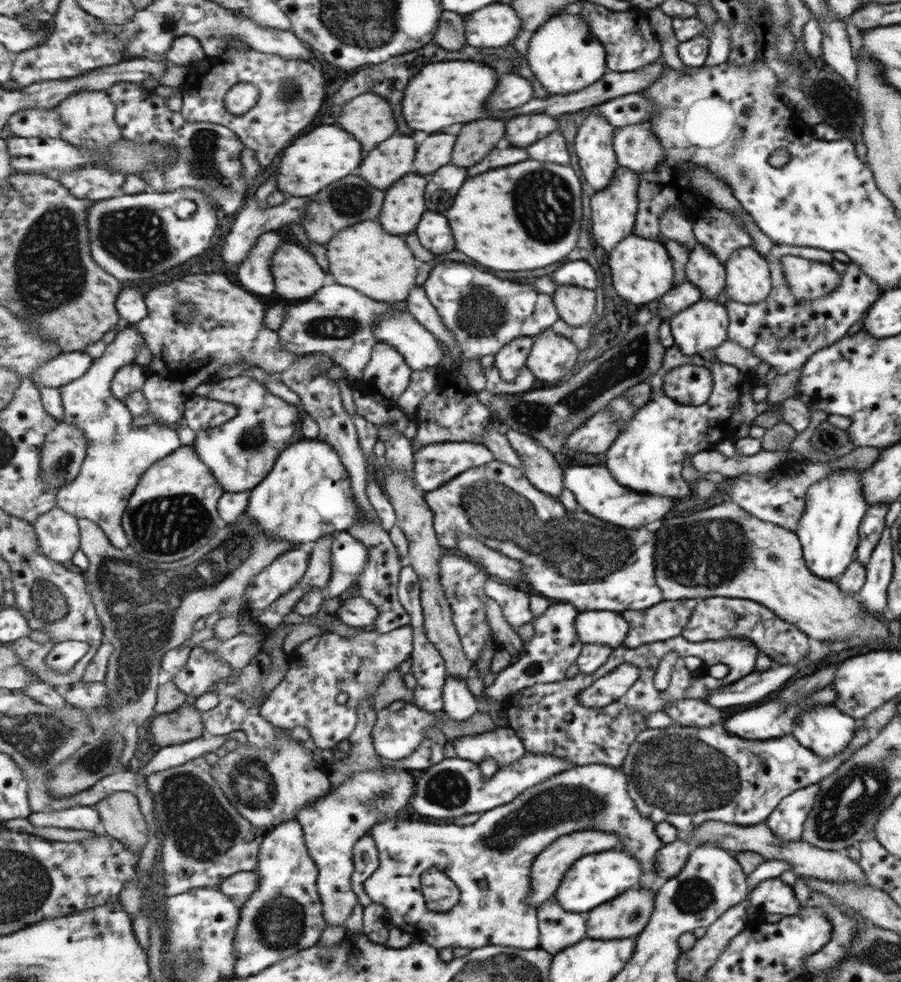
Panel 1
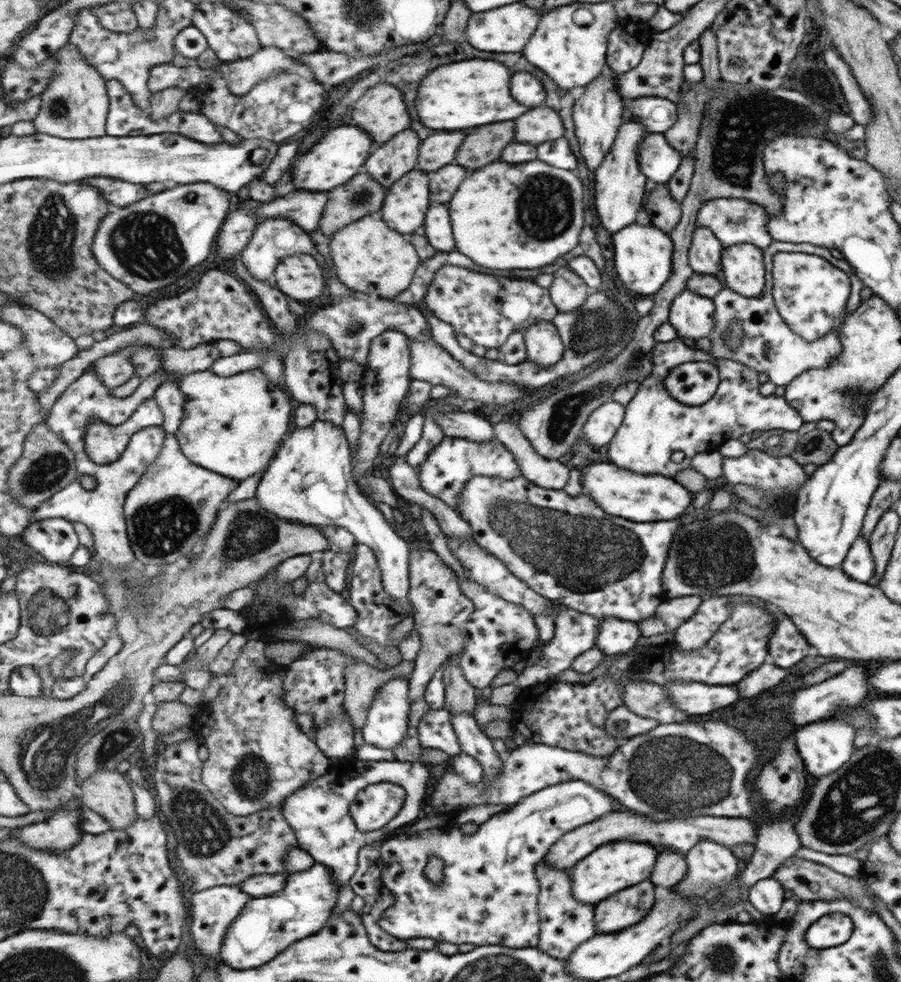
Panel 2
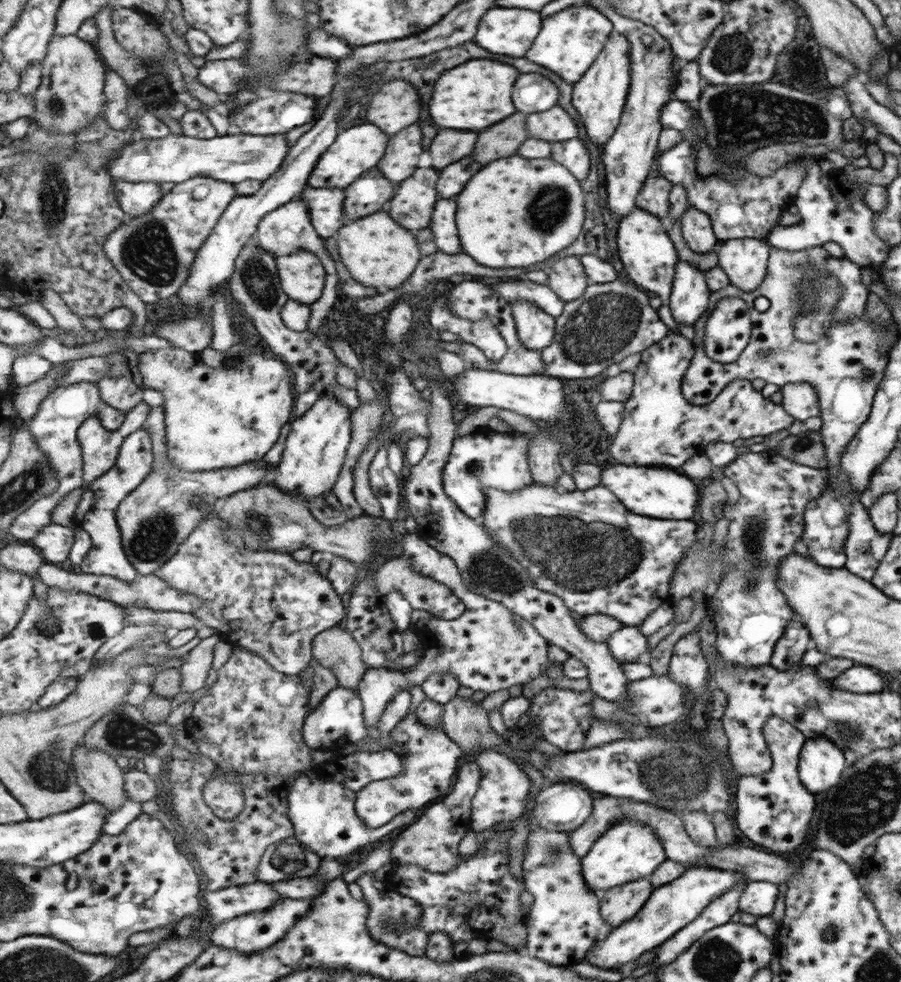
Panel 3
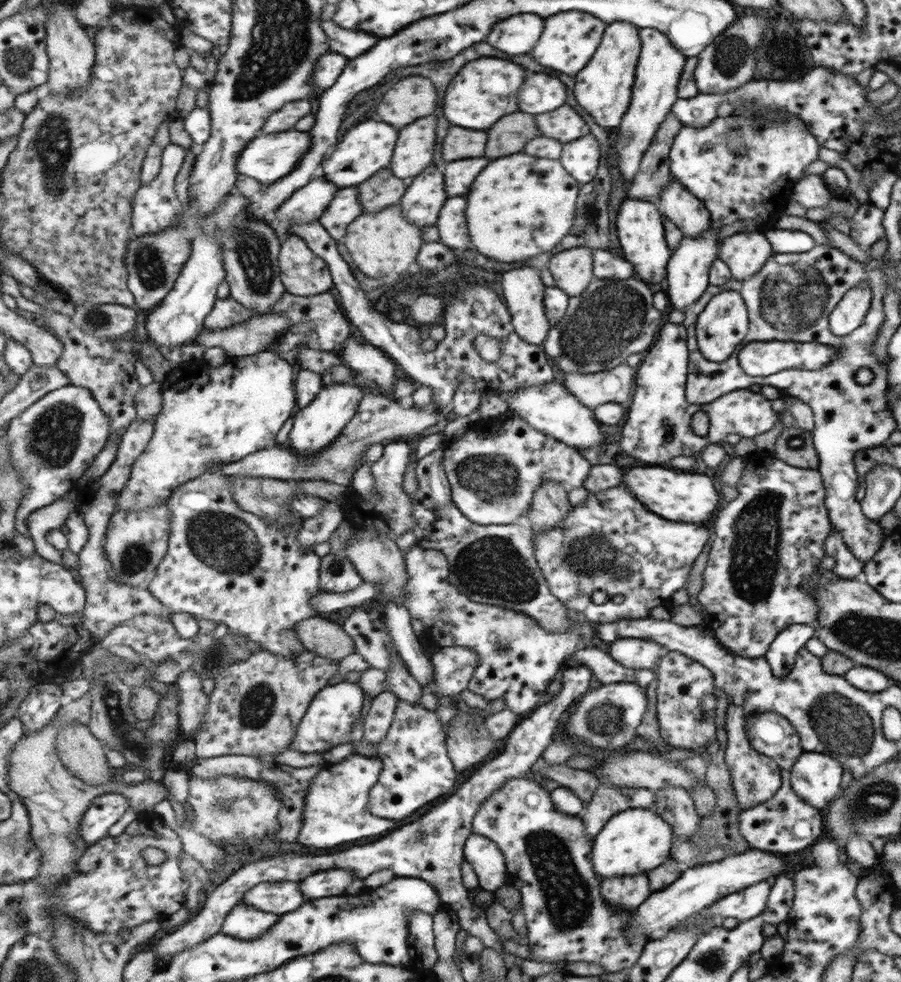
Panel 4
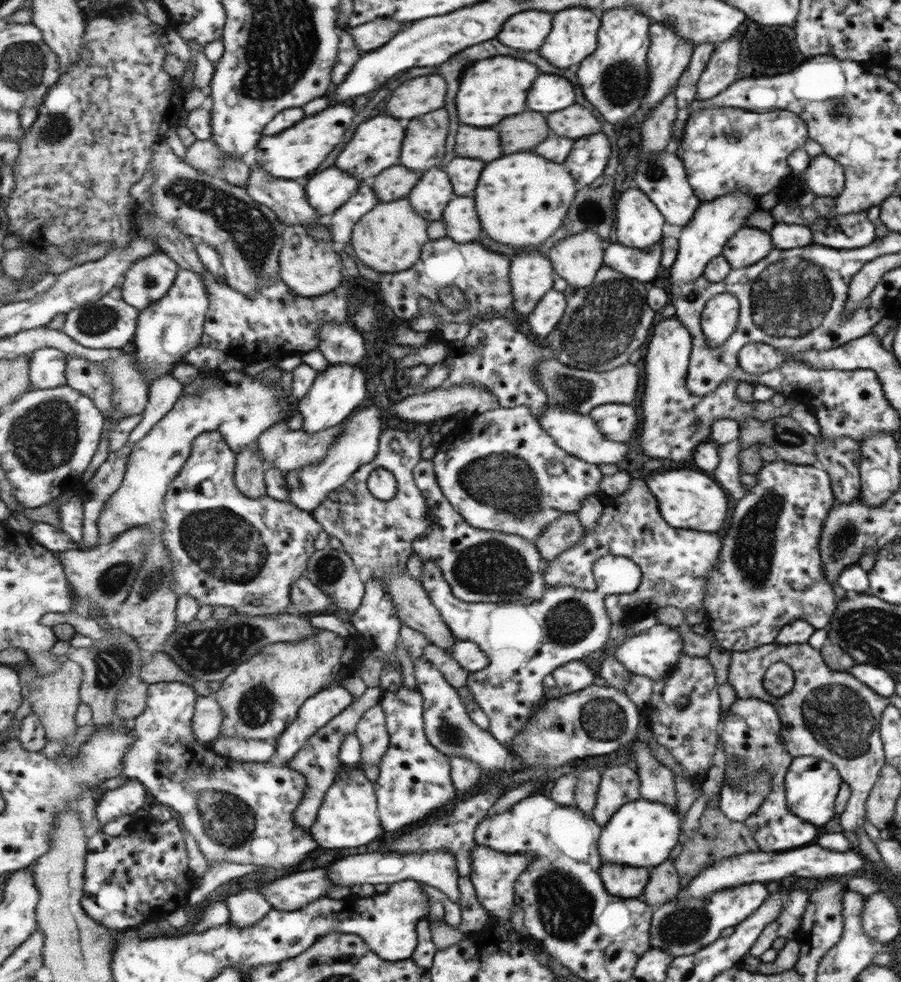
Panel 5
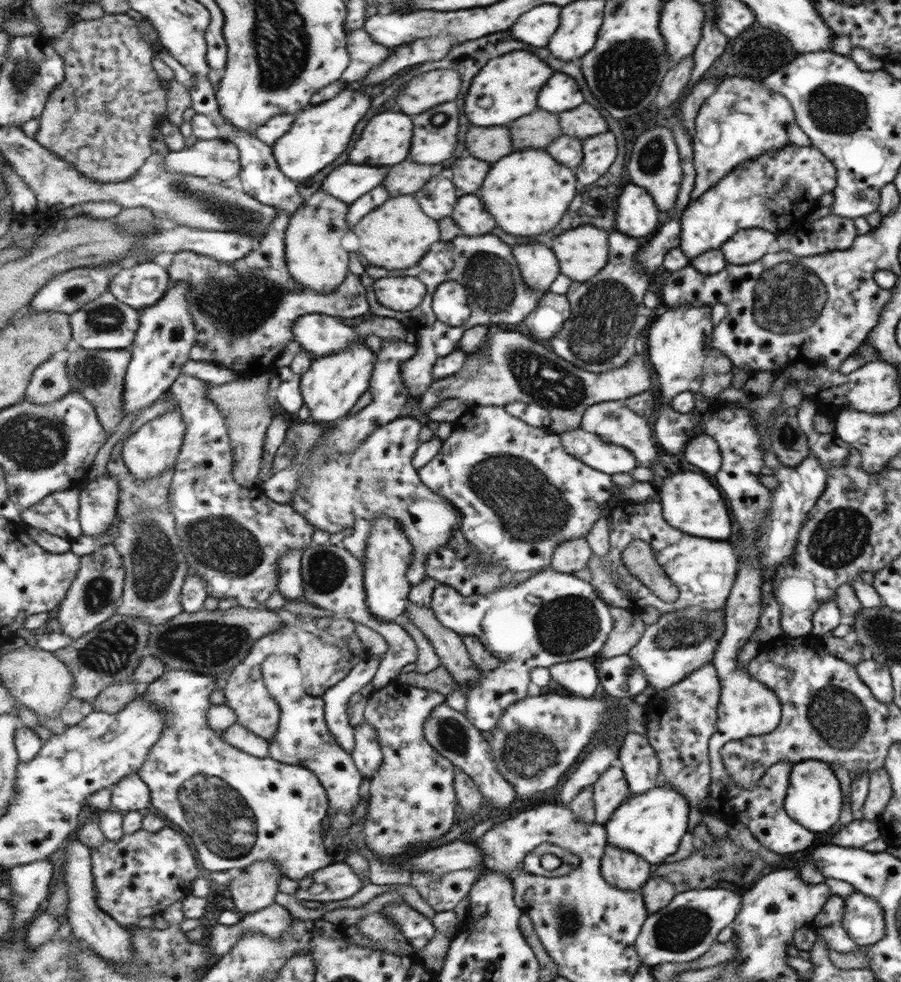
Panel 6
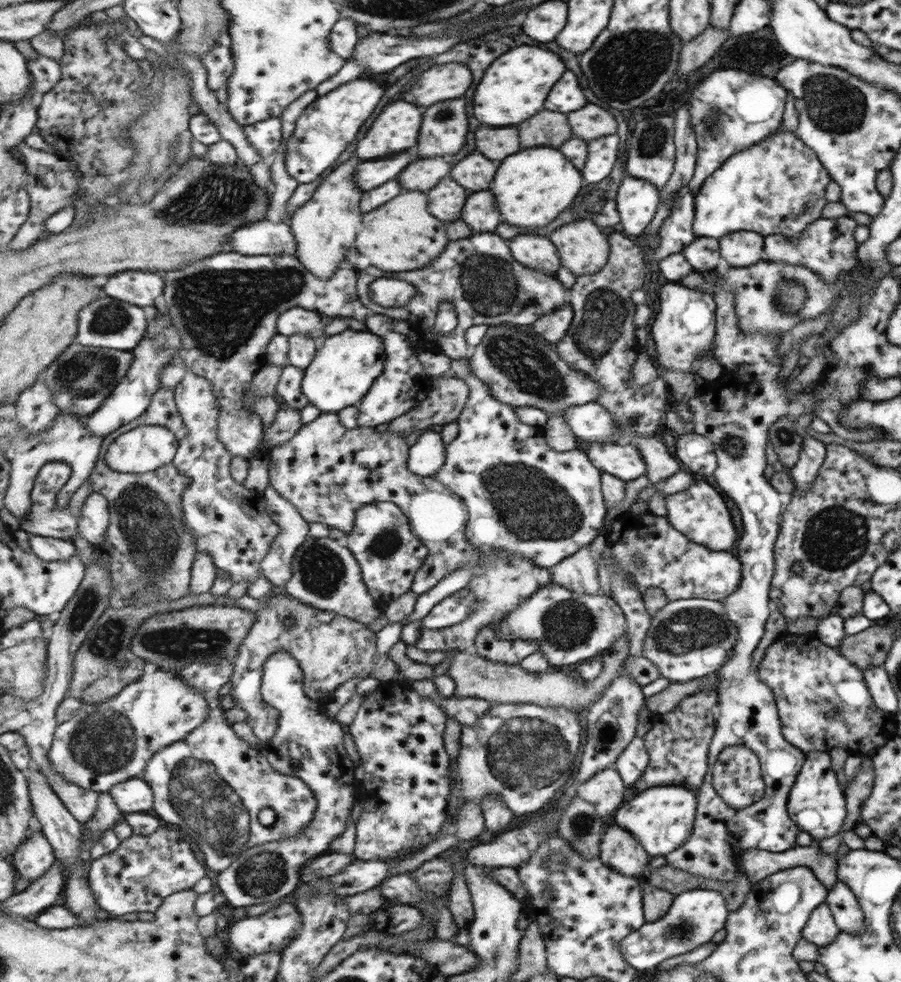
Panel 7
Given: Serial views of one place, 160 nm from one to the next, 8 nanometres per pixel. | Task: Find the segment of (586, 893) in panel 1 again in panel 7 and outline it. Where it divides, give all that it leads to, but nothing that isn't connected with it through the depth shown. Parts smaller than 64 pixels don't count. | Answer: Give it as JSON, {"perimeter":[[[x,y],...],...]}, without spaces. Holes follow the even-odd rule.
{"perimeter":[[[681,785],[652,786],[638,792],[614,812],[614,825],[626,829],[651,856],[669,855],[692,834],[696,792]]]}

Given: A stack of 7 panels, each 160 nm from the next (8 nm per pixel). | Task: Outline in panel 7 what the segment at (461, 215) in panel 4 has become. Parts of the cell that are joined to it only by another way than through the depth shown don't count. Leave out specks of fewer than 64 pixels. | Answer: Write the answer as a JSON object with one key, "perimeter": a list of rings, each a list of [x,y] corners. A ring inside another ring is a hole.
{"perimeter":[[[491,192],[473,194],[463,209],[462,219],[475,233],[495,232],[495,228],[501,224],[501,212],[495,196]]]}

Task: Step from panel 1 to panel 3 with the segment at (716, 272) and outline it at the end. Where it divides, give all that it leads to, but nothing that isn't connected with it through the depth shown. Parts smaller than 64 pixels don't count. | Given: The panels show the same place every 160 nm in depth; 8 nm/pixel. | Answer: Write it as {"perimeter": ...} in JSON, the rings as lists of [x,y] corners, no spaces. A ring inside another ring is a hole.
{"perimeter":[[[688,206],[681,213],[679,222],[681,236],[693,252],[705,254],[710,250],[716,250],[720,242],[714,235],[713,225],[707,213]]]}

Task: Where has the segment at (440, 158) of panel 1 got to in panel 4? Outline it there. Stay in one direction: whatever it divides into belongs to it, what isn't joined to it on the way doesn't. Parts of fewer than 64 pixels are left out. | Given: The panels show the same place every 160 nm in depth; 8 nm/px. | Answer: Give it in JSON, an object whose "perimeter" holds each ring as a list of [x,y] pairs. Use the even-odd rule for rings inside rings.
{"perimeter":[[[453,126],[449,130],[449,136],[445,138],[443,158],[447,162],[453,162],[453,160],[471,158],[471,156],[485,156],[487,140],[489,140],[487,132],[477,132],[477,130]]]}

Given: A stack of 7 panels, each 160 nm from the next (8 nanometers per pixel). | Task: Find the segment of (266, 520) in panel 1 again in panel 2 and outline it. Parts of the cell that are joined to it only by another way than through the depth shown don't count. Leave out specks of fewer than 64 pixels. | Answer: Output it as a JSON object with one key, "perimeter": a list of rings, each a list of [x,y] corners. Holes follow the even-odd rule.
{"perimeter":[[[318,418],[307,428],[293,428],[261,479],[256,497],[268,511],[285,520],[321,530],[331,525],[348,528],[358,544],[366,544],[375,551],[385,590],[411,616],[414,612],[410,602],[411,544],[399,536],[384,513],[354,480],[351,450],[346,430],[335,423]]]}

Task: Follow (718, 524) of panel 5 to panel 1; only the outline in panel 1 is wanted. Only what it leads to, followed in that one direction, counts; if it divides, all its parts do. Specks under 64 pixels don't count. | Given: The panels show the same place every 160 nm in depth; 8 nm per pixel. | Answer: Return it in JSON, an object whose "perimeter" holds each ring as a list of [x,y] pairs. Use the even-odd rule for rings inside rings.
{"perimeter":[[[570,466],[561,469],[562,485],[575,495],[580,507],[596,519],[628,529],[647,526],[649,522],[661,520],[669,510],[673,500],[663,496],[640,493],[620,485],[603,466]]]}

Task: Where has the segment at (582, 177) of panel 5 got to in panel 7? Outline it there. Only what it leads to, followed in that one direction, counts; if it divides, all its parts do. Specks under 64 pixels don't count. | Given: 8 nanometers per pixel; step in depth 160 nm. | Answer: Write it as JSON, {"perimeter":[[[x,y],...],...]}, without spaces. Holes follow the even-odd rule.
{"perimeter":[[[616,134],[587,142],[589,154],[583,168],[583,180],[586,180],[587,184],[599,182],[611,172],[617,156],[617,144],[619,142]]]}

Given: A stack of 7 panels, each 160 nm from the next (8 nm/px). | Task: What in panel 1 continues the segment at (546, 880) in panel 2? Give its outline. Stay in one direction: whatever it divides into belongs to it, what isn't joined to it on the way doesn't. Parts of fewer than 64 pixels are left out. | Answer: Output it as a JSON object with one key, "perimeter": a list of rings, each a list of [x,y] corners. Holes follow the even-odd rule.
{"perimeter":[[[554,895],[537,908],[539,948],[552,955],[586,939],[587,918],[584,912],[565,912]]]}

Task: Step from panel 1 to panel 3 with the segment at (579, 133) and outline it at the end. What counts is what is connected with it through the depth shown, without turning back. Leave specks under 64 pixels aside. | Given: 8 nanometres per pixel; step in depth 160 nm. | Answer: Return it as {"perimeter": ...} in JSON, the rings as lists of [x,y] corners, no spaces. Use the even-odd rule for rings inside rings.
{"perimeter":[[[619,33],[613,34],[611,40],[606,41],[607,48],[602,48],[603,56],[595,60],[595,68],[591,68],[591,72],[587,72],[583,80],[573,83],[569,92],[571,109],[580,116],[587,136],[596,145],[606,143],[614,134],[621,122],[630,88],[630,41]]]}

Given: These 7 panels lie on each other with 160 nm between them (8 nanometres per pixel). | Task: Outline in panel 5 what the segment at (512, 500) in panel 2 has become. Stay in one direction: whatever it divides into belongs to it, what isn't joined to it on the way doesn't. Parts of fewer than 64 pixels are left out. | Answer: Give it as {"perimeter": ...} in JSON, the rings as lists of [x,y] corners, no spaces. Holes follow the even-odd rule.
{"perimeter":[[[633,480],[629,488],[621,495],[615,497],[602,497],[603,510],[598,518],[595,528],[584,528],[581,540],[571,548],[564,550],[553,561],[546,563],[547,568],[542,572],[547,587],[567,585],[582,588],[591,592],[596,590],[596,584],[592,577],[592,564],[601,556],[610,554],[622,556],[634,562],[640,570],[641,578],[639,586],[627,594],[604,595],[603,605],[605,614],[611,624],[623,623],[631,612],[641,613],[641,618],[651,616],[657,608],[673,606],[681,612],[697,611],[702,608],[704,590],[706,589],[707,576],[710,570],[718,563],[719,553],[722,548],[722,539],[718,533],[699,532],[695,529],[671,528],[661,516],[657,508],[657,502],[643,480]]]}

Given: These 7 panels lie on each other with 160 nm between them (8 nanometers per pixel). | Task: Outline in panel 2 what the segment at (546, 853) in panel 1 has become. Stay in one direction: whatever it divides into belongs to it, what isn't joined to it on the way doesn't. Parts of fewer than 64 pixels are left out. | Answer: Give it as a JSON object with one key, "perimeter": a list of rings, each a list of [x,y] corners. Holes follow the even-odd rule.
{"perimeter":[[[619,807],[610,815],[594,820],[594,823],[588,823],[575,828],[574,831],[568,831],[552,847],[549,847],[542,862],[545,862],[547,868],[559,868],[559,870],[563,868],[565,870],[565,868],[571,868],[583,856],[587,856],[593,848],[597,848],[605,842],[613,842],[613,840],[635,840],[635,843],[647,842],[658,850],[669,849],[675,850],[677,853],[686,853],[699,840],[711,840],[715,844],[729,848],[729,846],[739,846],[739,844],[754,844],[757,835],[758,826],[751,819],[724,818],[707,814],[695,818],[673,818],[655,822],[651,818],[643,816],[643,814],[637,814]]]}

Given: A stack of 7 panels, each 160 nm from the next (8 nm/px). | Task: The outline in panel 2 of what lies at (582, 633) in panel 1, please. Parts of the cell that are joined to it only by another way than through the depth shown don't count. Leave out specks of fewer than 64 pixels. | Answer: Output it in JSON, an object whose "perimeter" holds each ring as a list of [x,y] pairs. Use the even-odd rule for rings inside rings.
{"perimeter":[[[612,616],[602,618],[599,622],[594,646],[603,655],[627,653],[636,646],[637,638],[640,636],[638,623]]]}

